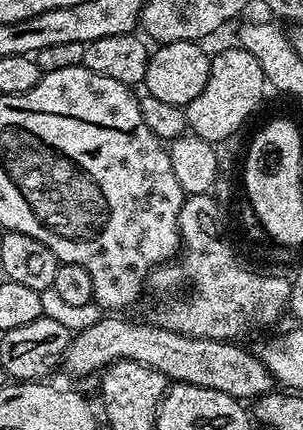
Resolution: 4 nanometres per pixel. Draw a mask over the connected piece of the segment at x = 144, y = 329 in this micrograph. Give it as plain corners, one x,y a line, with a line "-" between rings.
103,315
92,327
77,330
66,351
65,368
70,368
75,378
80,378
97,374
117,361
135,361
160,371
171,382
224,391
224,395
236,397
243,403
275,388
273,375
262,366
261,360
254,358
253,361
249,351
241,349
241,344
189,337
161,329
159,325
141,324
133,325
122,315

